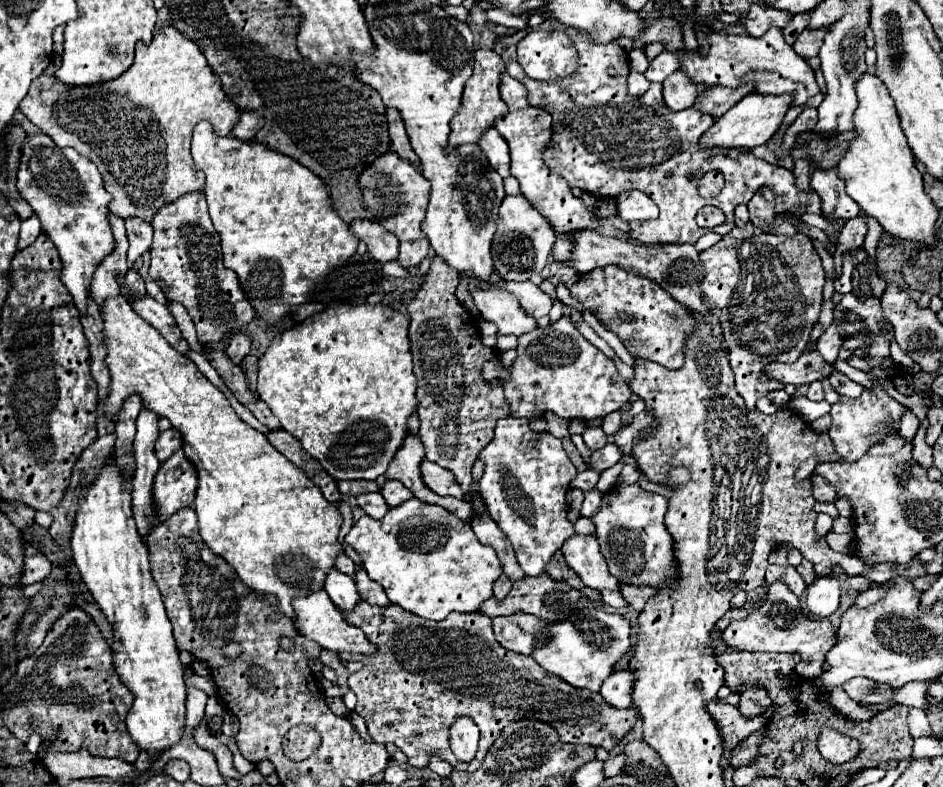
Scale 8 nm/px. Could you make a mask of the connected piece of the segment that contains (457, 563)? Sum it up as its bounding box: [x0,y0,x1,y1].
[345,497,503,621]

